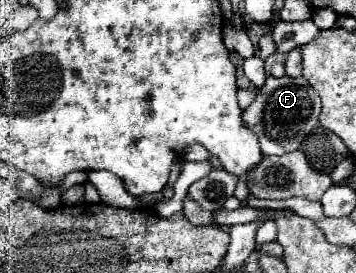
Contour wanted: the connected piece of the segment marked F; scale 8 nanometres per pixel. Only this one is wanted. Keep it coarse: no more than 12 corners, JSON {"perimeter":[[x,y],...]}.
{"perimeter":[[267,76],[245,108],[267,156],[301,146],[321,100],[303,78]]}

